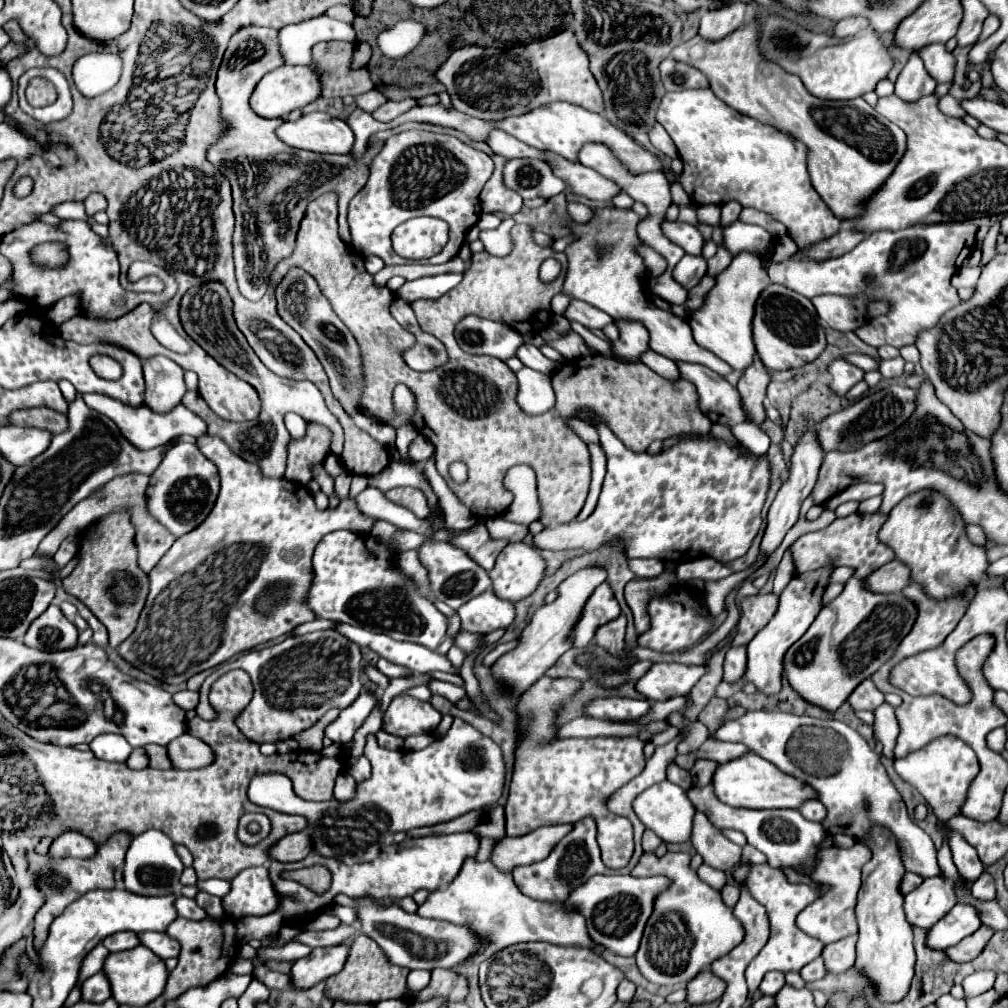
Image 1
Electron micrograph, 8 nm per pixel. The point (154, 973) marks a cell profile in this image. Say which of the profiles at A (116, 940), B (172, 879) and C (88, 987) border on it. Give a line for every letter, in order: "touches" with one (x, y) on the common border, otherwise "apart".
A: touches (125, 949)
B: apart
C: touches (109, 988)

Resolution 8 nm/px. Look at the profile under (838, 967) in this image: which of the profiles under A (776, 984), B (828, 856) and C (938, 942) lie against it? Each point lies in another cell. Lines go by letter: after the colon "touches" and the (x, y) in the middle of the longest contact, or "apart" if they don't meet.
A: apart
B: touches (840, 939)
C: apart

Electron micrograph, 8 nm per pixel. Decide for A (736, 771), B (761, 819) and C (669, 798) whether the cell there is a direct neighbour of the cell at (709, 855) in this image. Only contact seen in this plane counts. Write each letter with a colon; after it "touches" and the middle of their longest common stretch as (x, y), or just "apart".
A: apart
B: touches (708, 818)
C: touches (691, 825)

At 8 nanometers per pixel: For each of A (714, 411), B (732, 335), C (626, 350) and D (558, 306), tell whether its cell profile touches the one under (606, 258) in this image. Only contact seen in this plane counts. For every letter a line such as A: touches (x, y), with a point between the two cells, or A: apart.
A: touches (702, 365)
B: touches (707, 349)
C: touches (642, 325)
D: touches (566, 295)

